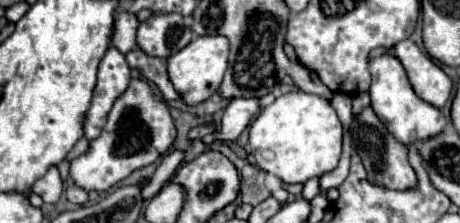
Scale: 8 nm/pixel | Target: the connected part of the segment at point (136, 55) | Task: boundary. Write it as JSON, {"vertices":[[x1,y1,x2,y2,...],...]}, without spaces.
{"vertices":[[141,49,129,51,129,53,125,55,125,59,127,59,127,63,129,63,131,69,137,69,137,71,141,73,143,79,155,83,155,85,161,89,165,101,173,101,173,99,179,97,177,91,171,87,171,83,169,83,169,79,167,79,167,69,165,69,165,63,163,63,161,59,151,57,151,55,143,53]]}

